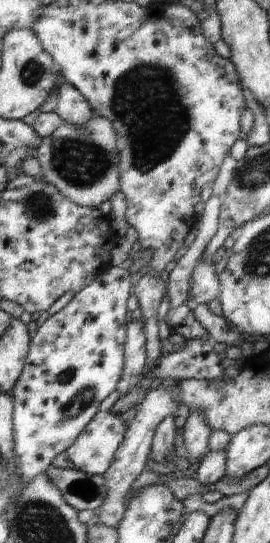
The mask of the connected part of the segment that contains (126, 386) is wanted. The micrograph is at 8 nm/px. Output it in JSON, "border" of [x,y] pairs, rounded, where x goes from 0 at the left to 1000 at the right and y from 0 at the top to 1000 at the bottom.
{"border":[[[489,589],[467,600],[467,630],[459,641],[456,692],[433,707],[448,729],[485,722],[511,711],[530,678],[544,667],[544,615],[530,604],[530,589]]]}

